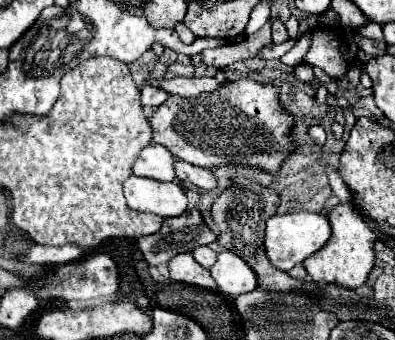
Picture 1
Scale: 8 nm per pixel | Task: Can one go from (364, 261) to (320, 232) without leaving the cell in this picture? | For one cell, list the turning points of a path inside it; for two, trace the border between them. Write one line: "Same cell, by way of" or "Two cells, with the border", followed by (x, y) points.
Two cells, with the border (303, 263), (310, 255), (316, 254), (328, 242), (328, 239), (331, 239), (331, 227), (328, 218), (325, 216), (325, 214)

